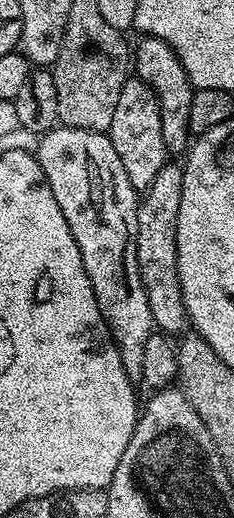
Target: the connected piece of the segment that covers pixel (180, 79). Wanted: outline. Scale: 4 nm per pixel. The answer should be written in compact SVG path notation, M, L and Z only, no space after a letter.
M148 35L140 38L141 42L135 45L135 73L142 81L146 81L153 88L153 93L161 102L161 126L163 127L163 143L170 154L184 154L191 144L189 132L189 116L191 115L191 99L195 92L193 85L189 82L187 71L179 59L177 51L167 44L163 39Z

